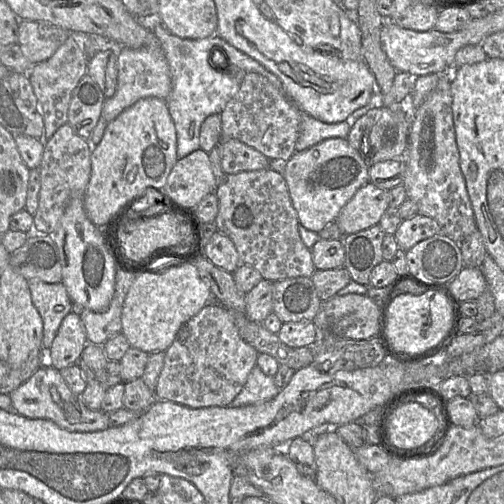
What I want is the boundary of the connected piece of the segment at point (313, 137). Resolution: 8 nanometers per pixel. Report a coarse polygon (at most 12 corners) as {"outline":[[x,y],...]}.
{"outline":[[302,113],[295,152],[347,138],[346,121],[324,123]]}

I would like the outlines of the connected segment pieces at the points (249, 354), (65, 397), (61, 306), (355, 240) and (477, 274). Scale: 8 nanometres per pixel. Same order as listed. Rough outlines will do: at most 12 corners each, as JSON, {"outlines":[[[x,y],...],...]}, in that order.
{"outlines":[[[205,305],[165,351],[156,398],[227,407],[258,355]],[[41,366],[9,395],[13,411],[77,432],[110,427],[60,371]],[[30,279],[42,318],[42,348],[51,348],[74,307],[62,282]],[[380,225],[344,236],[353,281],[369,285],[386,236]],[[464,267],[446,285],[454,298],[476,300],[487,288],[481,267]]]}

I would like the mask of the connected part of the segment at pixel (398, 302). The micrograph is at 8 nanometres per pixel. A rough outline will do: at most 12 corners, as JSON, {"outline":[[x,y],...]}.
{"outline":[[442,292],[402,293],[386,307],[391,353],[417,355],[449,331]]}

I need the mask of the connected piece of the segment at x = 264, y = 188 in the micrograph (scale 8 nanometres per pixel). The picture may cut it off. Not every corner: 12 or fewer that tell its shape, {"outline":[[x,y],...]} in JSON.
{"outline":[[226,175],[217,230],[272,282],[310,277],[285,178]]}

